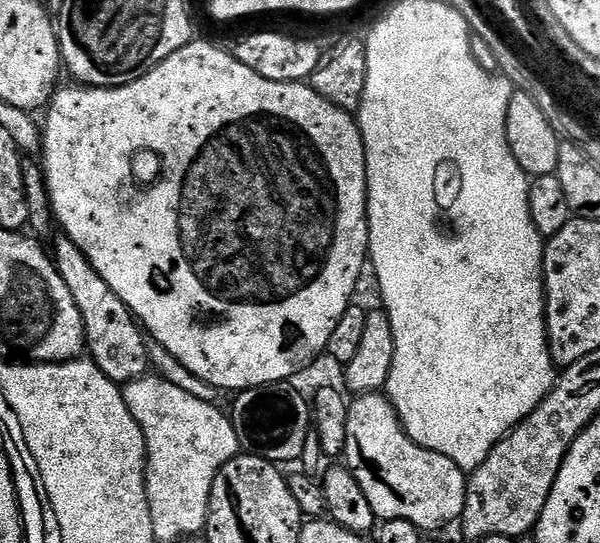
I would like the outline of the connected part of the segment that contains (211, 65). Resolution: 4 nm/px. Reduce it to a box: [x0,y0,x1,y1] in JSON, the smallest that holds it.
[41,39,369,391]

